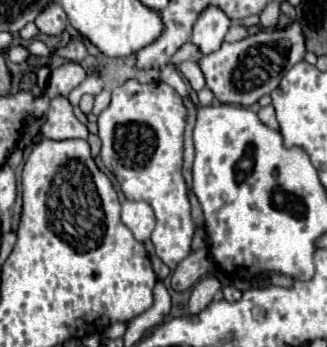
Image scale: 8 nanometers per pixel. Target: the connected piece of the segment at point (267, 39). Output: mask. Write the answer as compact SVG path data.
M293 23L283 31L265 29L243 41L221 45L219 51L201 57L197 65L203 71L205 83L213 91L217 101L251 107L253 103L259 101L261 95L275 91L287 69L299 63L303 55L305 55L305 39L301 33L301 25Z

